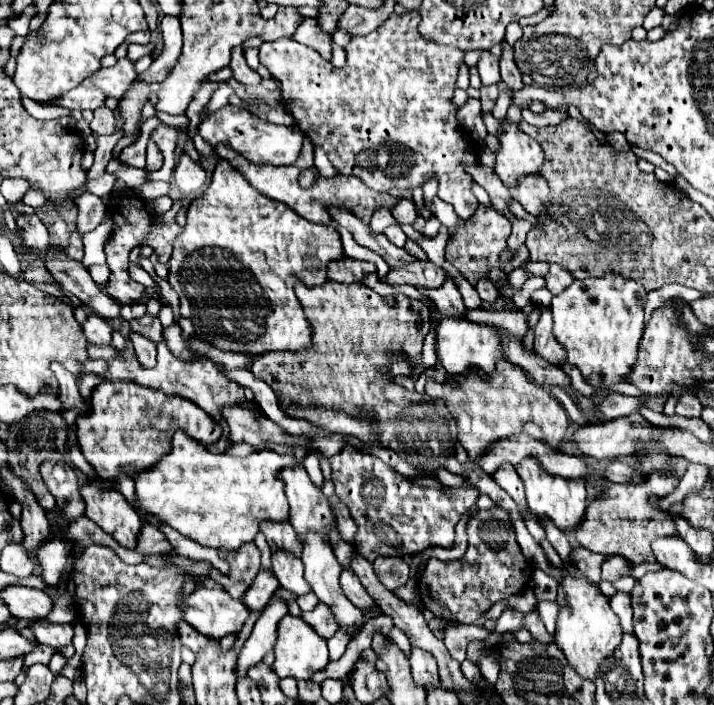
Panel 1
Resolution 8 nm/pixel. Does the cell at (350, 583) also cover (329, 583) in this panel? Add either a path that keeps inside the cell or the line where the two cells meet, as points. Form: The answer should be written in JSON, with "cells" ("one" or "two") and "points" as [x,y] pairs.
{"cells":"two","points":[[344,568],[340,574],[339,583],[341,584],[341,589],[344,591],[347,599],[355,607],[363,611]]}

